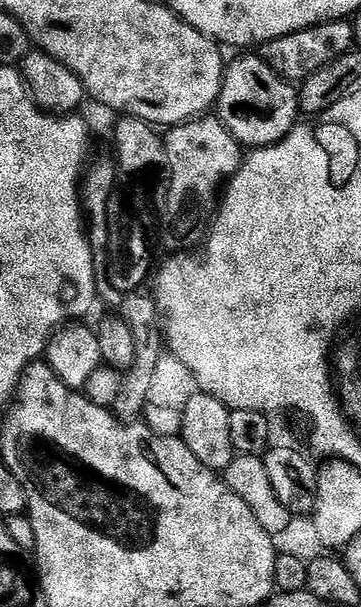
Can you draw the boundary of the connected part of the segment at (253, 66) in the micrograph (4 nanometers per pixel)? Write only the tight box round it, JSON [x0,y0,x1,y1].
[215,53,301,149]

